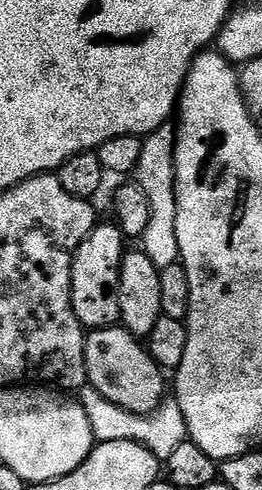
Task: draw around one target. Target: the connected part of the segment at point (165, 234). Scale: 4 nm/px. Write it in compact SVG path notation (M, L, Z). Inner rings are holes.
M172 123L151 132L143 140L141 156L133 173L134 183L138 184L151 202L151 219L141 237L141 248L159 269L178 263L178 235L175 231L175 218L178 217L177 195L174 190L174 153L177 147L176 127Z

